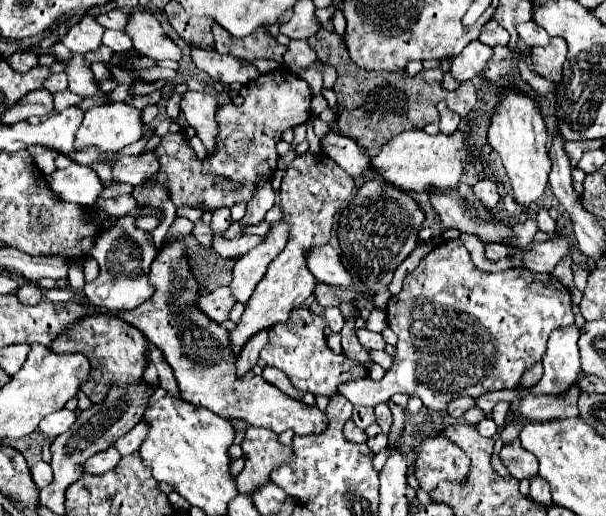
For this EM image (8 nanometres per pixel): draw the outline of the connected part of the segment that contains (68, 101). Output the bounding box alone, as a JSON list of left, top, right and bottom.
[55,91,81,111]

